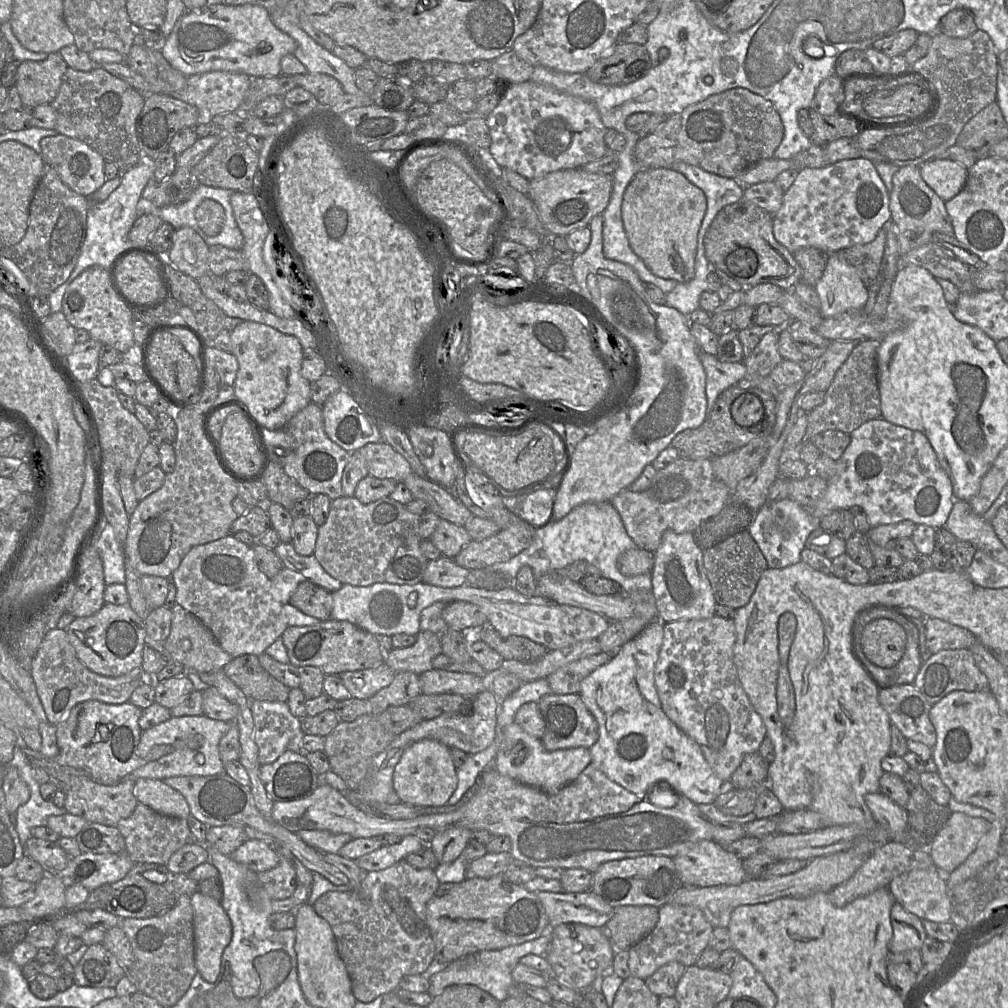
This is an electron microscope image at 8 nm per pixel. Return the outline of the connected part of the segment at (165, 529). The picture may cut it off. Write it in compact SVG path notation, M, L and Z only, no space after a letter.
M190 408L174 411L176 438L172 444L175 468L166 474L158 490L139 501L129 517L124 553L141 576L170 579L192 547L229 535L230 526L238 517L232 507L237 496L237 483L224 471L204 436L201 414Z

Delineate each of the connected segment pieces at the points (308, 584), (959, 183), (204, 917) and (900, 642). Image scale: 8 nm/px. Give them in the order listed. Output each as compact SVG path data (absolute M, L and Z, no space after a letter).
M305 580L298 585L290 597L289 604L317 620L331 619L332 593L310 580Z
M933 158L919 166L926 185L944 202L955 197L967 180L967 169L952 160Z
M200 891L191 896L195 940L195 966L202 978L213 983L217 980L224 949L232 938L232 924L221 903Z
M887 618L869 622L860 637L860 645L866 658L882 668L891 668L900 661L906 643L904 628L893 619Z

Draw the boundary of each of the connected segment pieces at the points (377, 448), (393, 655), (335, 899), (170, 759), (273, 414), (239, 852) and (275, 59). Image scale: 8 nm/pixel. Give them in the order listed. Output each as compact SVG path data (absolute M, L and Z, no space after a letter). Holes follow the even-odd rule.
M368 443L359 449L366 461L368 473L378 479L403 480L412 473L410 464L389 444Z
M420 631L412 646L393 649L387 653L385 663L396 673L413 672L421 675L433 669L432 662L440 653L442 653L440 635L431 631Z
M402 860L386 869L364 873L358 889L350 889L348 891L329 891L321 895L313 904L315 912L320 917L324 918L333 930L339 954L351 979L353 994L358 1001L363 1003L372 1002L378 997L397 991L403 977L428 974L435 968L435 944L426 921L426 906L438 890L440 884L441 883L433 869L418 869L411 866L406 860Z
M205 715L171 717L152 728L143 730L137 750L138 756L145 758L154 746L170 744L174 746L173 752L161 758L150 761L144 766L134 770L126 778L133 781L139 778L163 780L175 776L211 776L225 771L220 758L218 744L222 736L230 729L231 722L211 719ZM196 735L203 737L200 746L194 741Z
M244 320L231 332L231 353L237 358L238 371L234 381L235 398L242 401L253 417L269 430L281 429L311 402L310 382L301 374L303 348L298 338L281 333L265 324Z
M248 839L230 857L257 873L276 867L280 861L279 853L268 842L259 839Z
M215 4L207 5L202 10L186 11L175 24L169 37L165 39L161 52L166 60L185 76L210 71L226 71L259 78L281 75L282 57L293 54L295 49L294 39L274 25L269 11L264 7L253 4Z

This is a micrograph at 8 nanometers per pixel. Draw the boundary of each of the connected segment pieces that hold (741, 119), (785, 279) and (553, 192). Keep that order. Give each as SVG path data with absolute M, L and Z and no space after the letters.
M732 88L672 114L651 135L640 138L634 153L642 169L671 168L677 162L736 179L761 160L773 158L784 137L784 125L773 103L745 88Z
M746 201L722 208L704 236L705 256L711 269L719 269L744 288L770 283L792 291L801 280L802 271L793 254L773 235L772 214Z
M581 168L551 172L529 182L527 196L533 201L542 223L552 236L567 236L575 229L588 227L591 219L596 215L602 215L608 206L613 188L612 174L588 173Z

